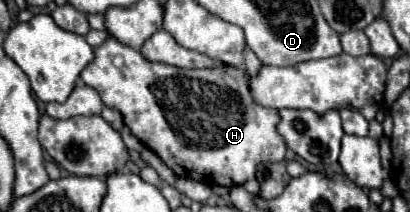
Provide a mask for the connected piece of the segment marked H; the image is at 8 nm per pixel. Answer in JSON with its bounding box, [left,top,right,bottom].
[81,38,285,188]

